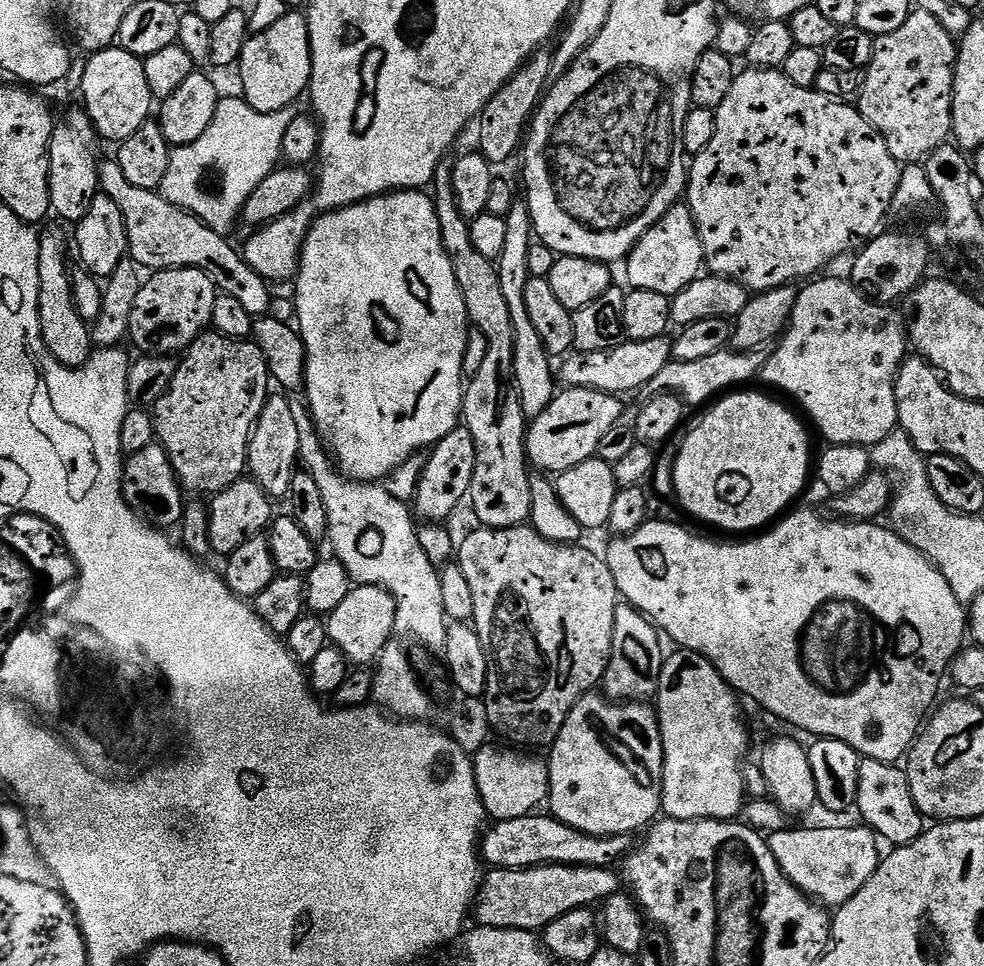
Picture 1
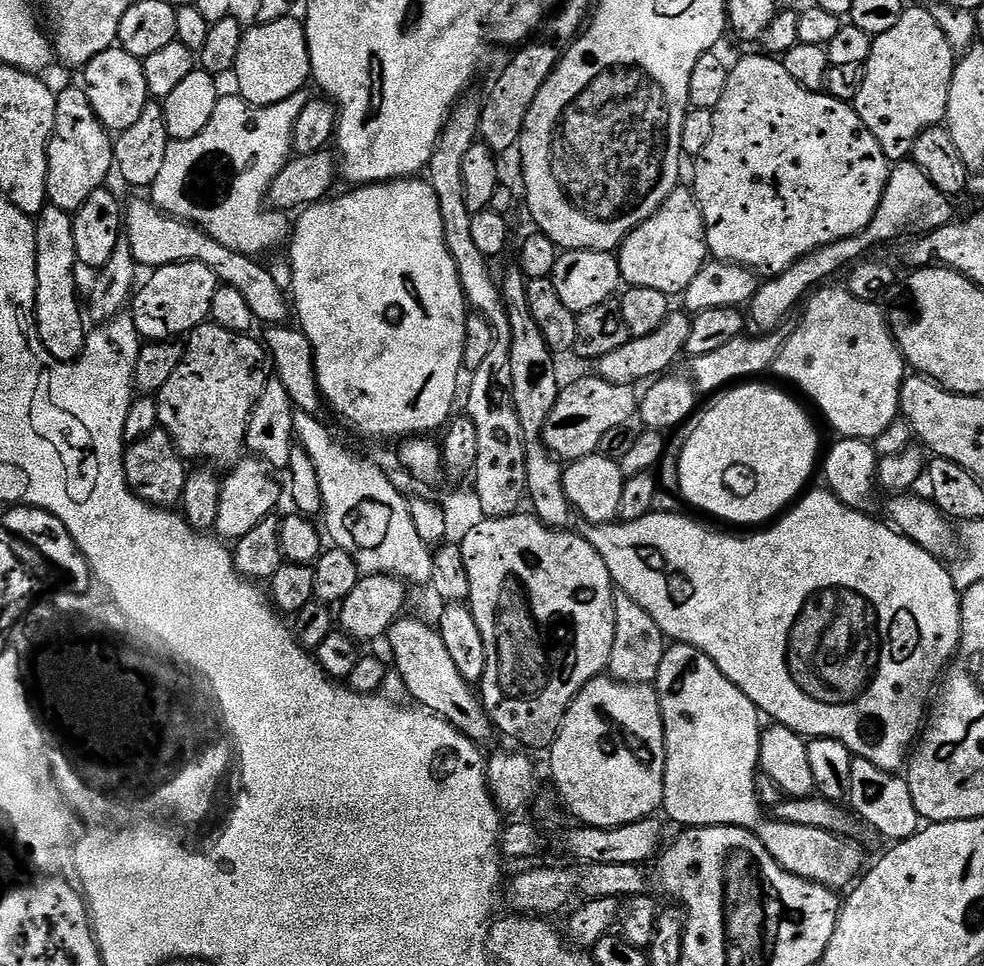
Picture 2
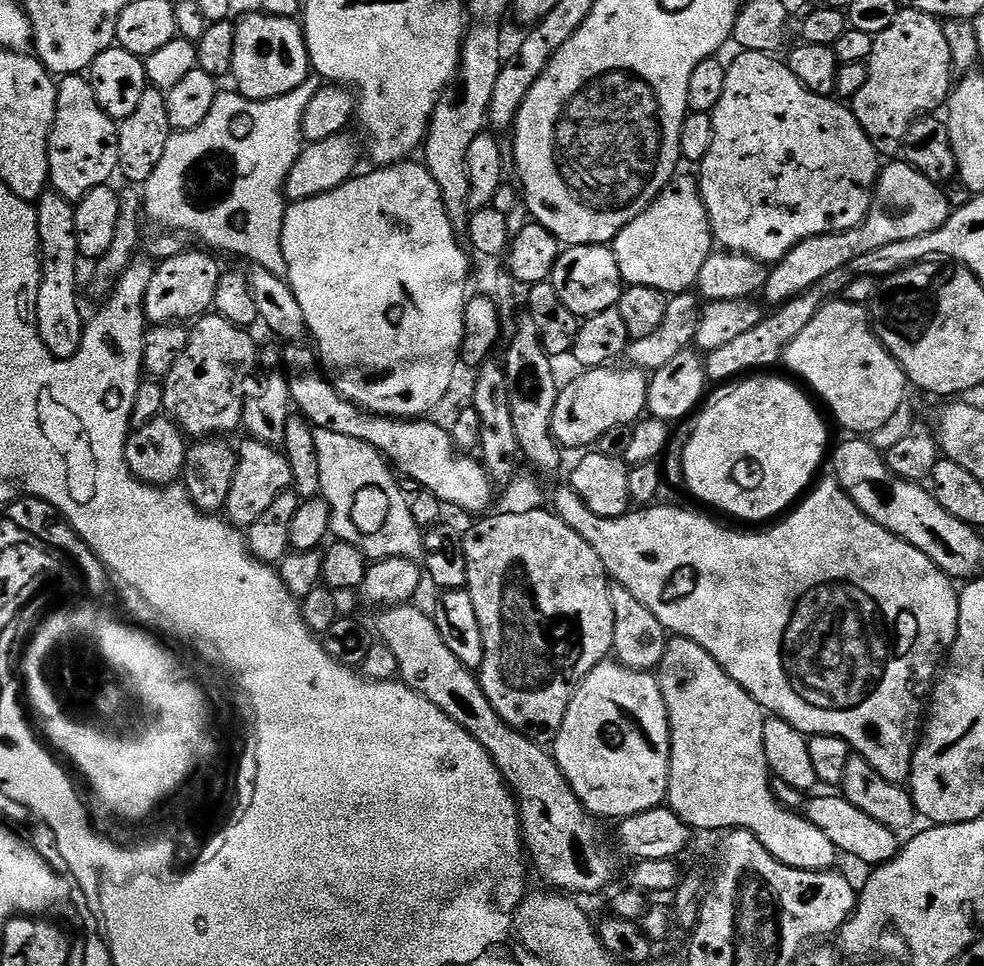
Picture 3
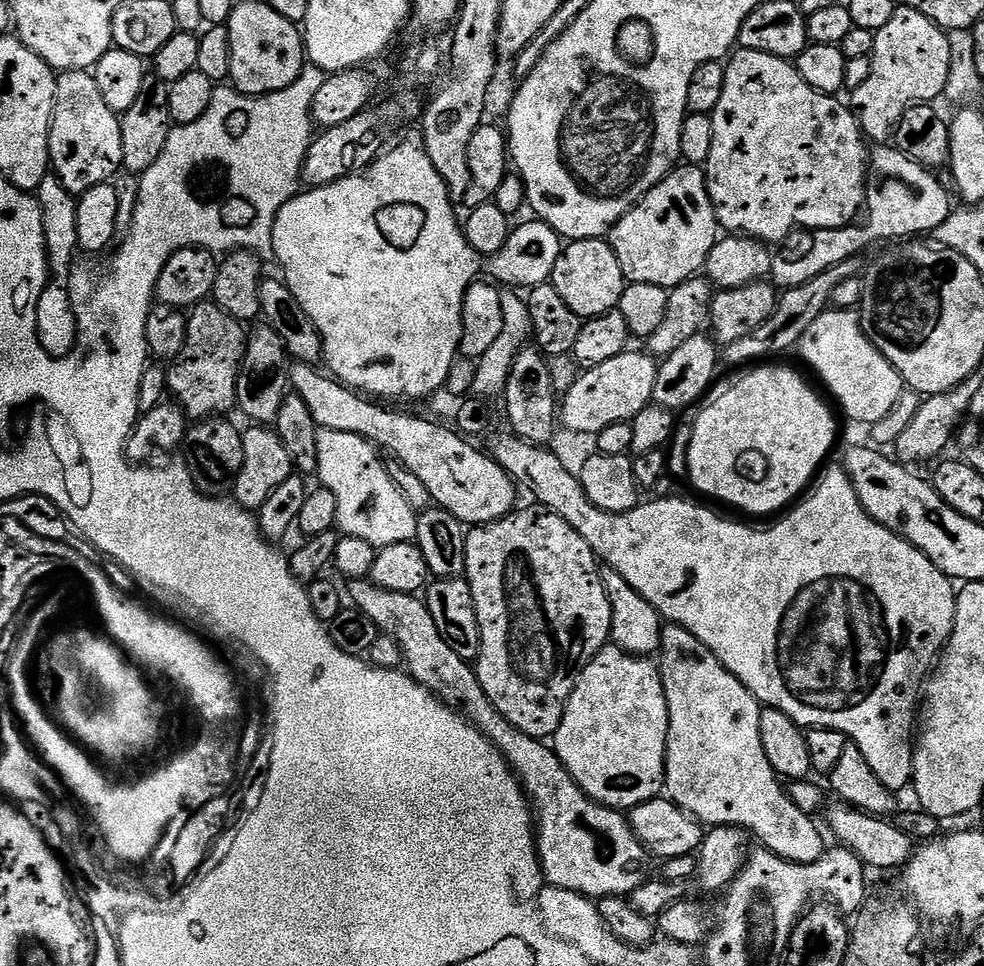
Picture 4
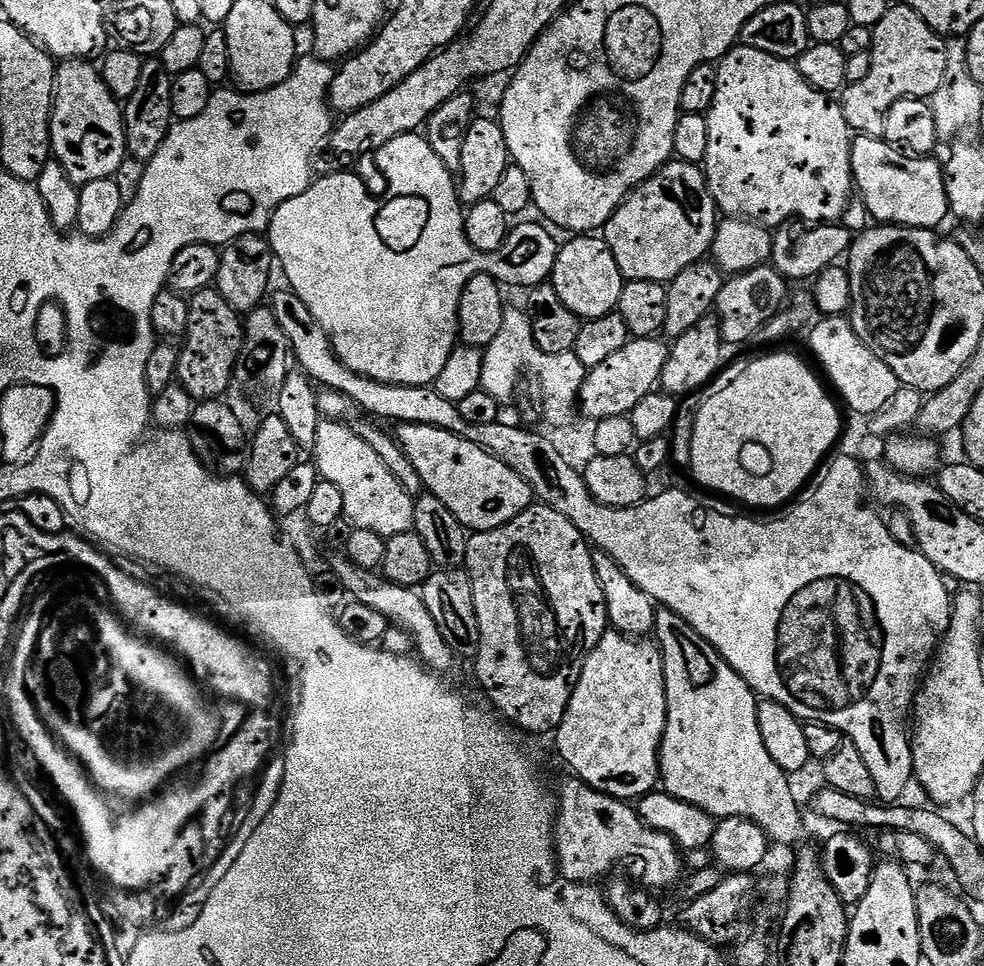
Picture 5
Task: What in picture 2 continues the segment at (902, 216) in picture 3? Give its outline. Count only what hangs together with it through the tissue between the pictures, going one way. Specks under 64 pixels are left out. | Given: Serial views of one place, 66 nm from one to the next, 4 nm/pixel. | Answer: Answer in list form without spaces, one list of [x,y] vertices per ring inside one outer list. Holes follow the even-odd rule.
[[[911,162],[897,163],[889,171],[888,185],[882,194],[882,202],[864,231],[856,236],[848,236],[845,240],[835,240],[825,248],[817,248],[809,256],[803,256],[794,266],[761,283],[760,289],[756,291],[746,308],[746,316],[751,327],[753,324],[757,328],[755,331],[760,334],[775,333],[775,328],[787,318],[788,311],[796,303],[799,305],[817,285],[824,282],[819,280],[842,271],[844,267],[847,269],[855,265],[863,257],[860,255],[875,244],[884,244],[887,240],[899,241],[909,234],[927,234],[936,228],[953,223],[952,204],[953,201],[944,196],[942,190],[934,186],[934,182],[930,182],[930,178],[918,165]]]

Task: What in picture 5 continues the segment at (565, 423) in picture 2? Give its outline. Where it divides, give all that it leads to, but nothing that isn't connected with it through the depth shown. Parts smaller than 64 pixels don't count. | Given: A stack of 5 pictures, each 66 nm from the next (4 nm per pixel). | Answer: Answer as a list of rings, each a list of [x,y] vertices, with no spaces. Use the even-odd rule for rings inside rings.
[[[656,336],[629,339],[618,354],[613,354],[602,362],[602,366],[594,366],[587,373],[579,396],[579,411],[585,421],[597,421],[602,418],[628,416],[646,398],[646,394],[657,391],[660,375],[666,366],[669,345]]]

